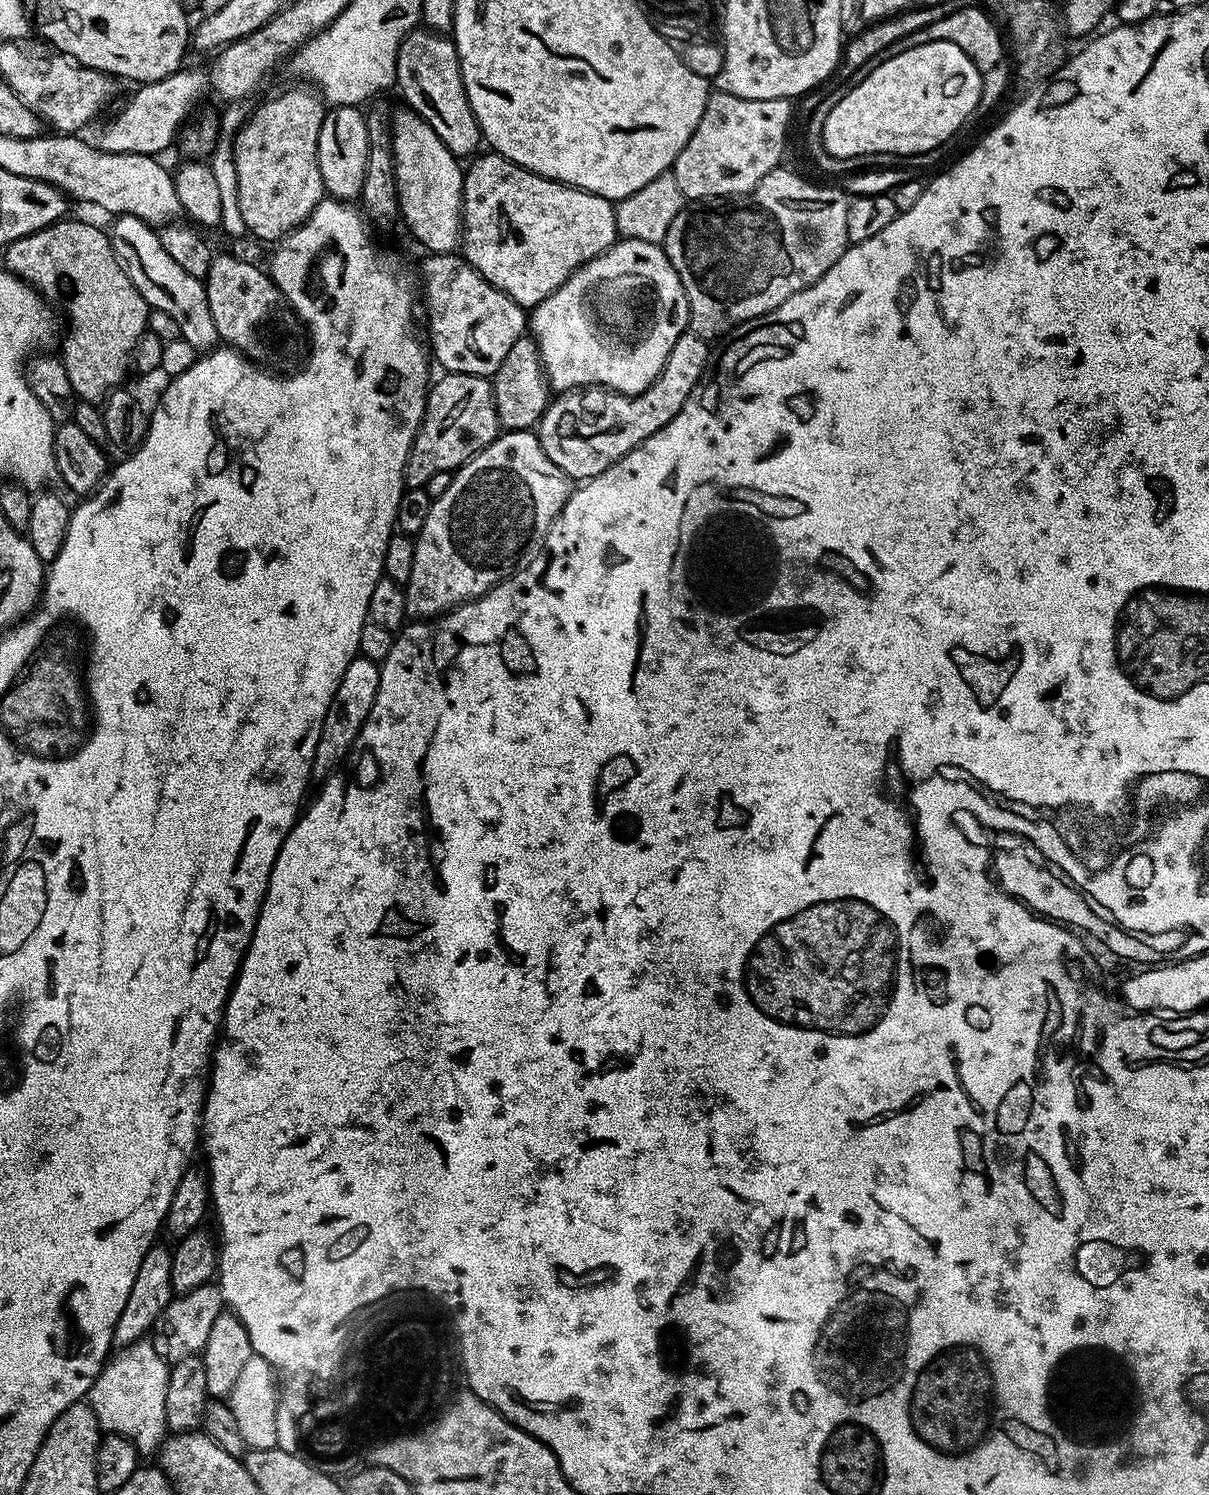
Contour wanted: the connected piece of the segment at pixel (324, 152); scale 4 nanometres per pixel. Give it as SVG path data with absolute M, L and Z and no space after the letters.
M333 107L325 115L322 130L318 140L318 168L322 170L322 182L325 193L329 197L345 202L357 199L366 178L366 166L368 165L368 122L365 113L360 113L359 107Z

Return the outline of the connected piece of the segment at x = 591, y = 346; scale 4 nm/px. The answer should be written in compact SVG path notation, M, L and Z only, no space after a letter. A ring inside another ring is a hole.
M620 238L601 256L596 256L593 260L581 264L567 282L558 286L558 290L554 290L554 294L550 294L543 302L531 309L530 332L536 341L536 349L540 352L540 363L553 393L559 394L573 390L583 390L589 386L599 386L614 392L621 392L623 396L637 396L638 393L646 391L658 378L660 371L663 370L674 342L678 342L678 338L689 327L688 313L688 299L684 293L684 287L674 270L674 266L668 260L667 254L664 253L663 247L659 244L642 242L641 240Z

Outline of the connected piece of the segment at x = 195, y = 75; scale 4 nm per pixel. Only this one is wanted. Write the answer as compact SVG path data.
M181 70L170 74L153 84L141 84L135 90L132 101L109 122L98 139L98 146L104 152L114 154L142 154L156 156L177 143L182 125L193 115L192 107L204 96L208 84L200 72Z

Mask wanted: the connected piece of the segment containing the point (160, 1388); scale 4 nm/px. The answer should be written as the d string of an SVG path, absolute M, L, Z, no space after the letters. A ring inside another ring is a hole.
M147 1339L127 1345L105 1363L86 1397L101 1429L125 1436L141 1454L155 1453L164 1444L168 1426L168 1373L170 1365ZM120 1352L120 1353L118 1353ZM116 1356L116 1357L115 1357Z

